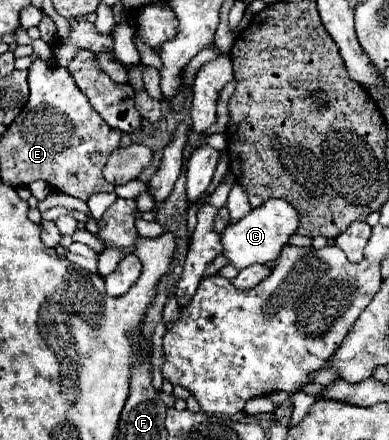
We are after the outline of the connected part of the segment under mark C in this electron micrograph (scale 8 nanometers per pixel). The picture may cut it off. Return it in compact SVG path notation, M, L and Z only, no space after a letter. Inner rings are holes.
M268 198L262 206L252 208L244 218L238 222L232 222L224 228L220 234L220 242L224 246L224 256L230 260L232 266L238 270L250 266L250 264L272 264L278 258L278 252L288 242L292 234L296 234L298 228L298 214L296 210L286 202L278 198Z

